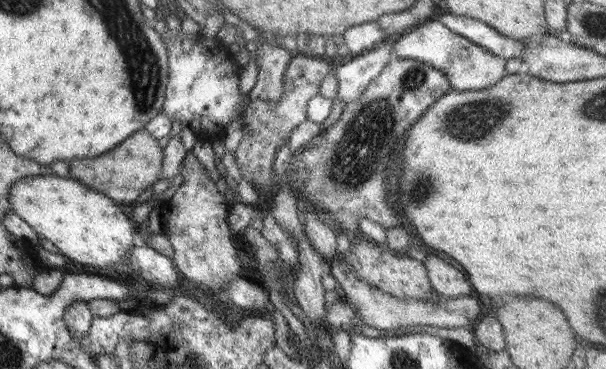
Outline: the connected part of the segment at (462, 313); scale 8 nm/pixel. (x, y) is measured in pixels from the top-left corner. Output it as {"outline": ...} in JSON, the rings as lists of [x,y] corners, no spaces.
{"outline":[[[337,252],[330,259],[330,262],[330,267],[332,267],[331,275],[337,280],[338,289],[343,298],[349,300],[352,307],[362,315],[361,324],[375,327],[377,330],[386,330],[391,334],[397,334],[405,330],[408,325],[432,325],[439,328],[469,328],[478,320],[480,312],[485,310],[471,296],[446,298],[446,301],[443,302],[433,299],[430,301],[406,300],[406,302],[400,302],[400,300],[384,294],[383,291],[370,286],[370,284],[366,284],[364,280],[358,278],[354,270],[343,260],[342,253]]]}

